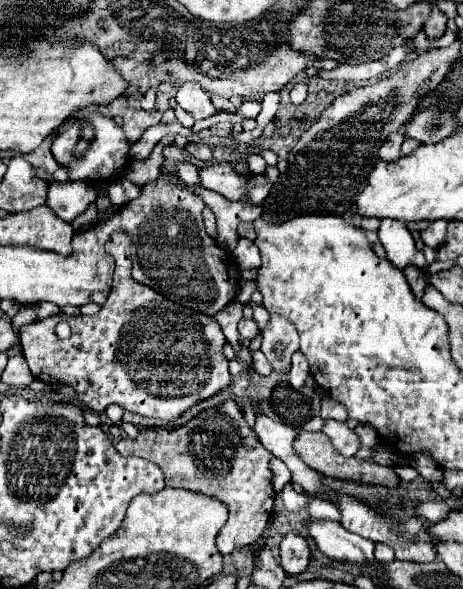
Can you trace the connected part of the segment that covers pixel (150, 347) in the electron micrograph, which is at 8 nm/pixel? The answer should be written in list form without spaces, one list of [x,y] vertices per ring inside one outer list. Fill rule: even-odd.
[[[114,234],[106,242],[106,252],[116,258],[112,292],[106,304],[94,316],[66,316],[56,314],[44,320],[36,320],[20,328],[20,348],[26,358],[32,374],[46,384],[68,384],[76,390],[76,396],[90,410],[102,414],[110,404],[120,404],[130,412],[140,416],[158,418],[166,424],[178,420],[186,410],[196,406],[198,402],[216,396],[230,382],[232,376],[228,372],[228,360],[222,354],[222,346],[226,338],[218,322],[210,316],[198,314],[190,308],[178,306],[176,302],[166,300],[158,292],[148,286],[140,286],[130,276],[130,256],[128,256],[128,234]],[[58,322],[68,322],[72,328],[70,338],[62,340],[56,336],[54,328]]]

